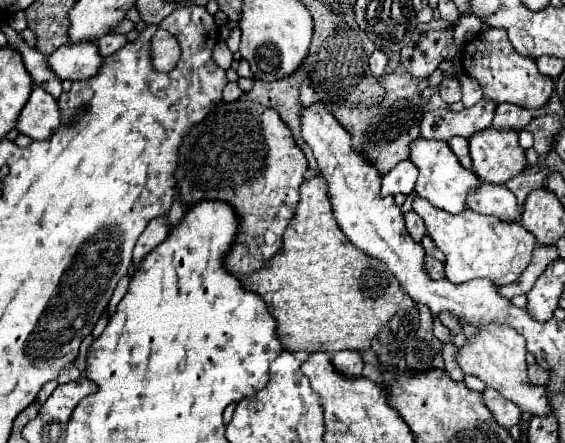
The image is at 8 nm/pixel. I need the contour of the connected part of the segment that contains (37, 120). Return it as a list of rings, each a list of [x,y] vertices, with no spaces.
[[[35,87],[27,105],[23,107],[17,129],[35,141],[47,141],[61,127],[61,111],[57,99],[45,89]]]

